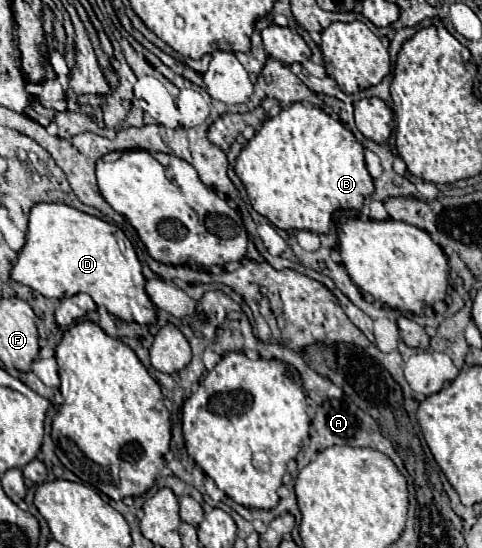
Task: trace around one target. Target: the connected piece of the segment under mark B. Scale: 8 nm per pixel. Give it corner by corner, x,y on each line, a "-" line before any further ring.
294,103
262,125
242,149
236,161
236,175
246,187
252,209
282,231
304,229
318,235
330,233
330,221
338,209
360,211
364,199
374,193
374,183
364,163
364,147
356,141
352,131
322,109
304,103

